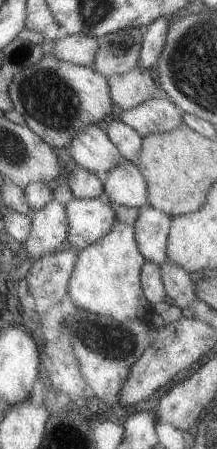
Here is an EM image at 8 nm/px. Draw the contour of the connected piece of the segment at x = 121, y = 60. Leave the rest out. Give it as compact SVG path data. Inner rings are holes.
M125 28L97 38L98 48L89 66L101 75L121 75L138 65L145 28Z

